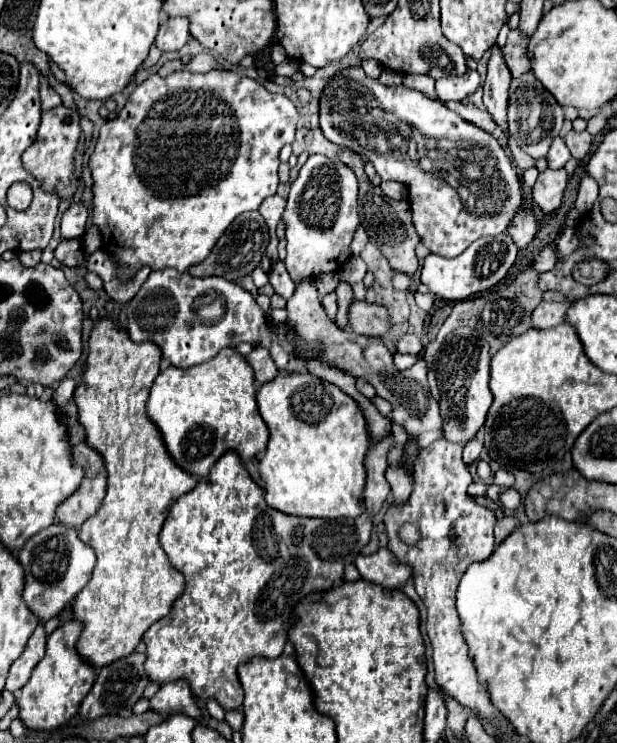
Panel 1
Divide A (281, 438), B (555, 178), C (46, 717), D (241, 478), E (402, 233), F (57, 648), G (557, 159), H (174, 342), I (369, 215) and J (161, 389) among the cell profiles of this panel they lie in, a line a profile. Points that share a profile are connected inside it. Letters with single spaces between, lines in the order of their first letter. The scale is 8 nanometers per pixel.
A
B
C F
D
E I
G
H
J

